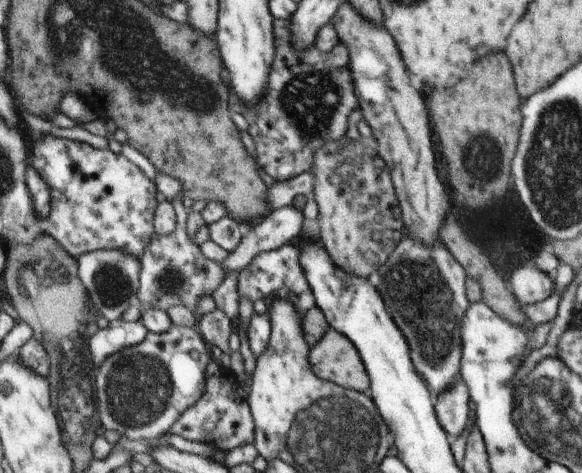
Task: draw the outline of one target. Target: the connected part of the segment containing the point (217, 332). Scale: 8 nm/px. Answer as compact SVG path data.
M219 308L198 317L196 329L210 346L218 346L222 352L230 354L228 338L234 332L231 320Z

